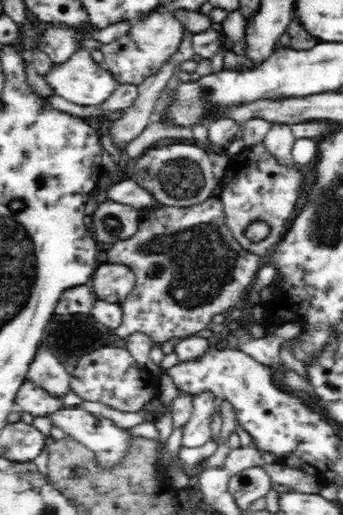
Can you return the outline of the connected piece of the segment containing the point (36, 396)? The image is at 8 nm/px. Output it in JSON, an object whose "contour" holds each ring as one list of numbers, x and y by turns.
{"contour":[[25,380,16,394,16,405,33,416,49,416,65,408,64,397,52,395,43,387]]}

